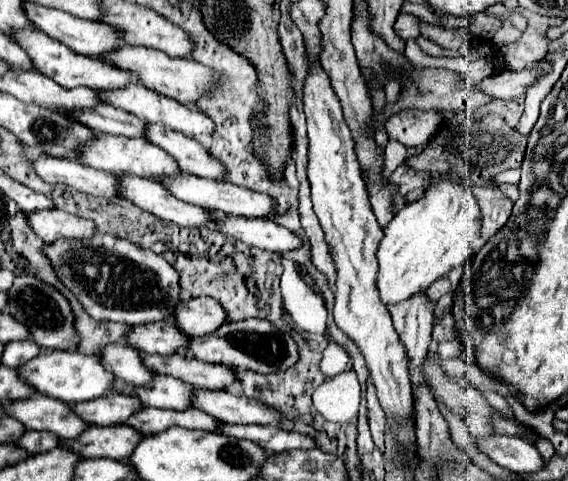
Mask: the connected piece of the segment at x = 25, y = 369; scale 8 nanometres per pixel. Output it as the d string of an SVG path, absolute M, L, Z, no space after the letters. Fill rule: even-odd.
M51 350L49 354L39 354L37 358L29 360L19 368L19 376L39 392L63 400L67 404L77 400L97 400L97 396L105 396L107 392L111 392L117 380L109 370L105 370L105 366L101 364L101 356L87 356L65 350Z

